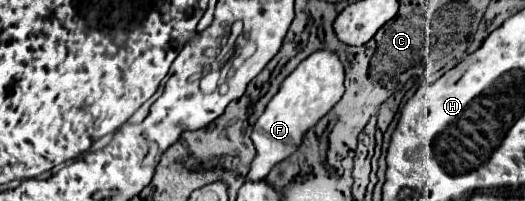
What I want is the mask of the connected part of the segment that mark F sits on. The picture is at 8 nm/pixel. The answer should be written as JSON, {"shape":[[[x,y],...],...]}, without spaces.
{"shape":[[[327,50],[313,52],[309,58],[305,58],[281,84],[279,92],[271,98],[265,112],[255,124],[255,130],[251,134],[253,144],[257,148],[257,156],[251,162],[251,170],[245,180],[259,182],[263,180],[269,170],[289,158],[295,148],[303,142],[305,134],[341,100],[343,96],[343,64],[341,60]]]}

